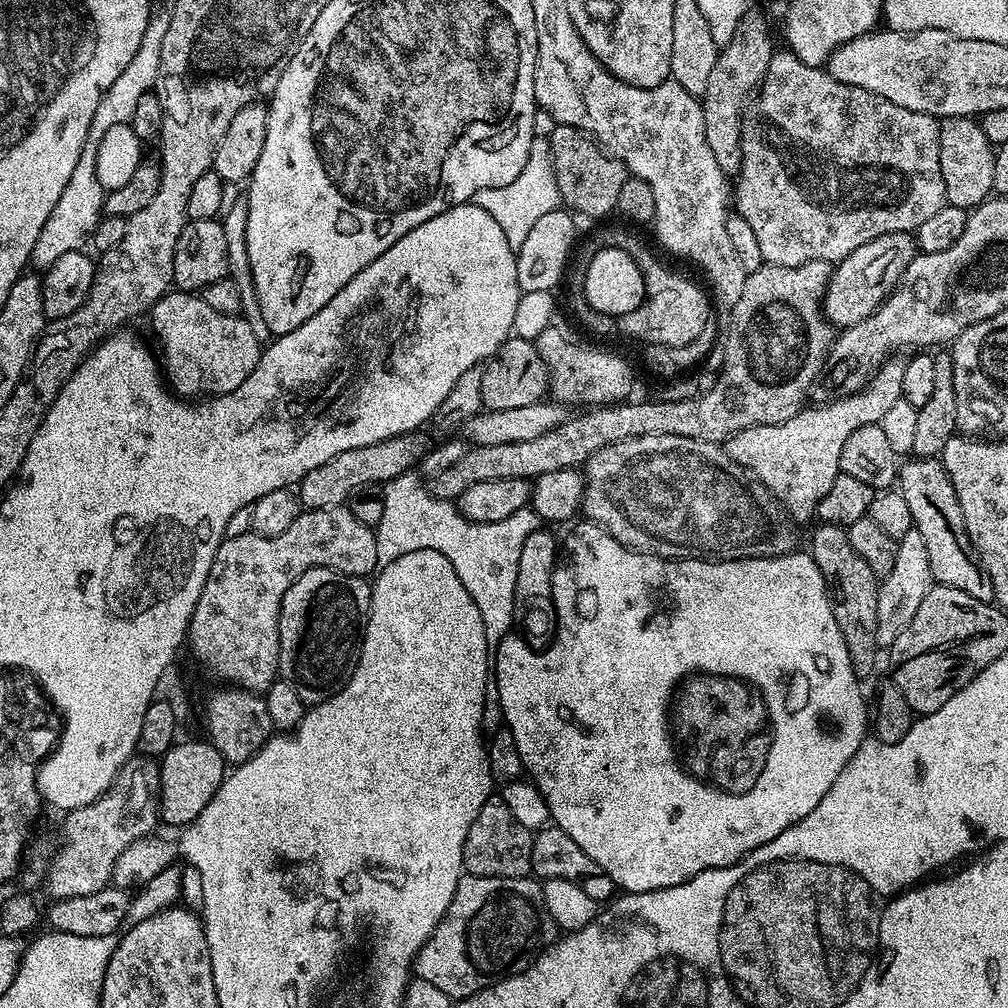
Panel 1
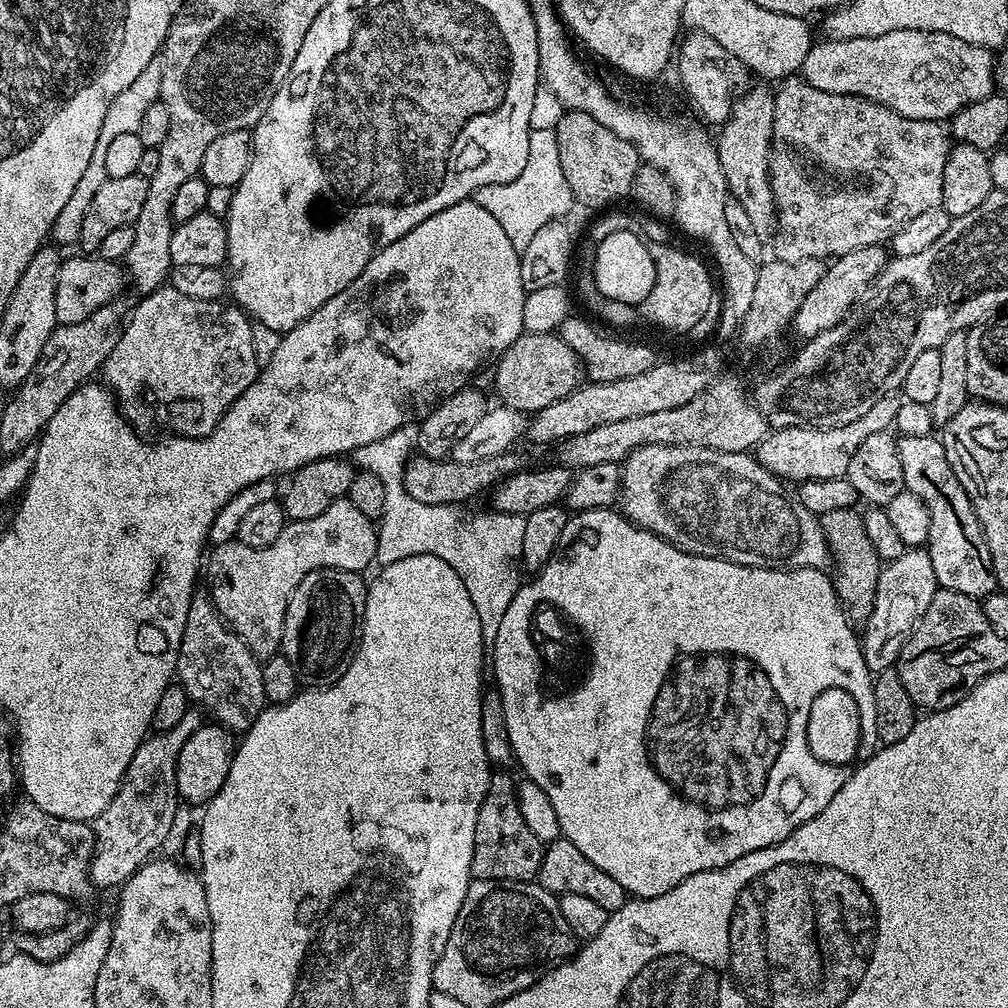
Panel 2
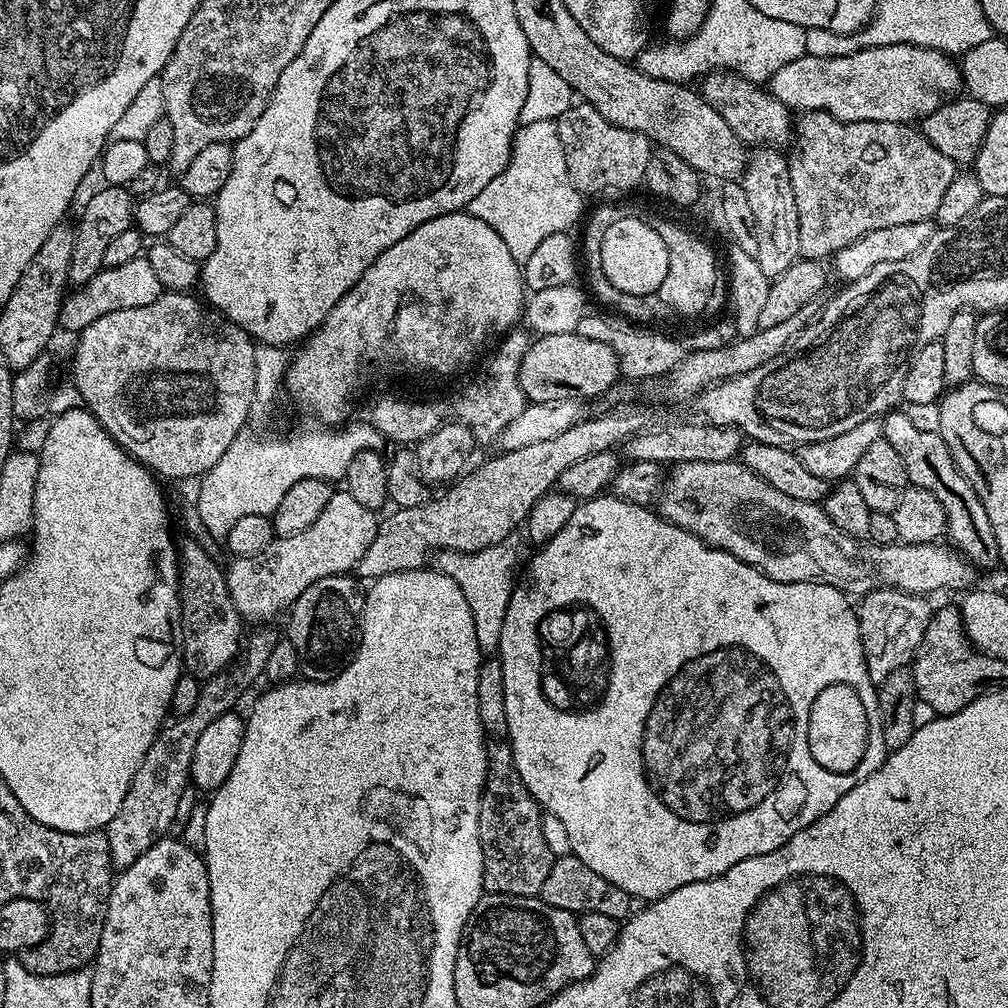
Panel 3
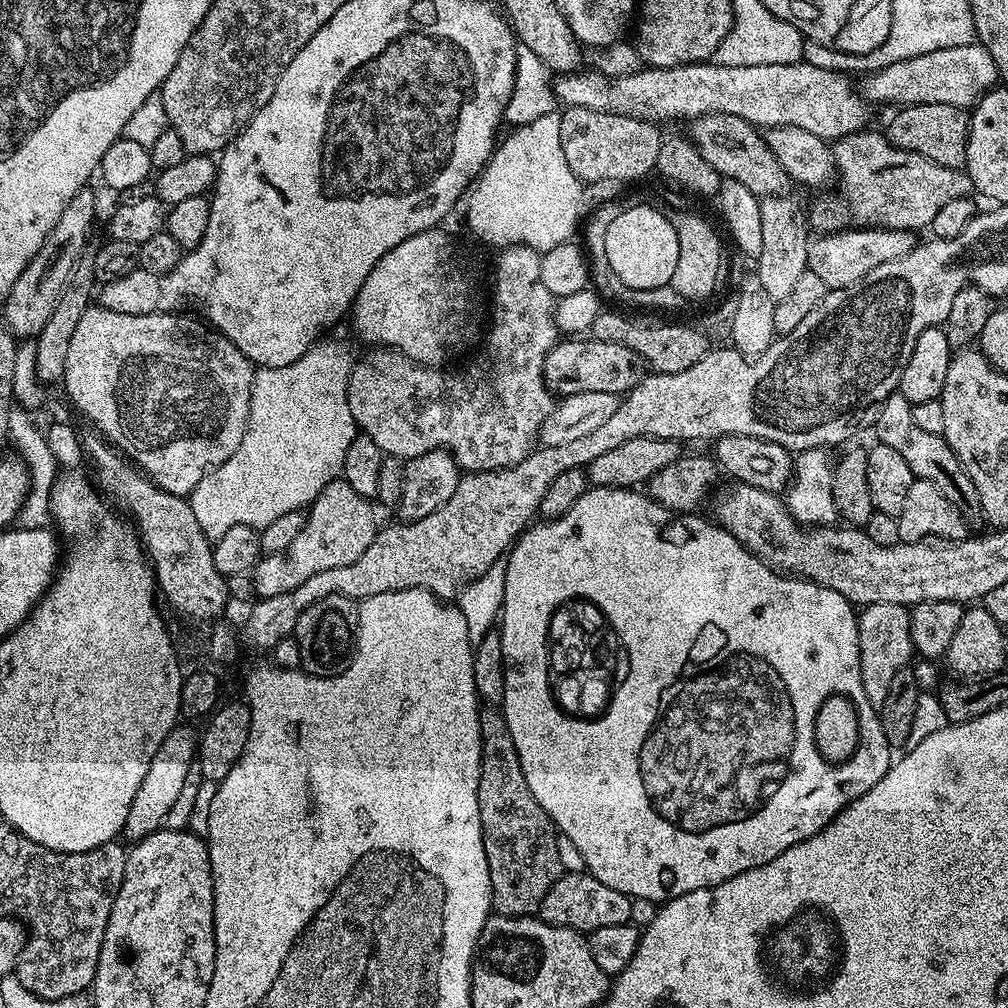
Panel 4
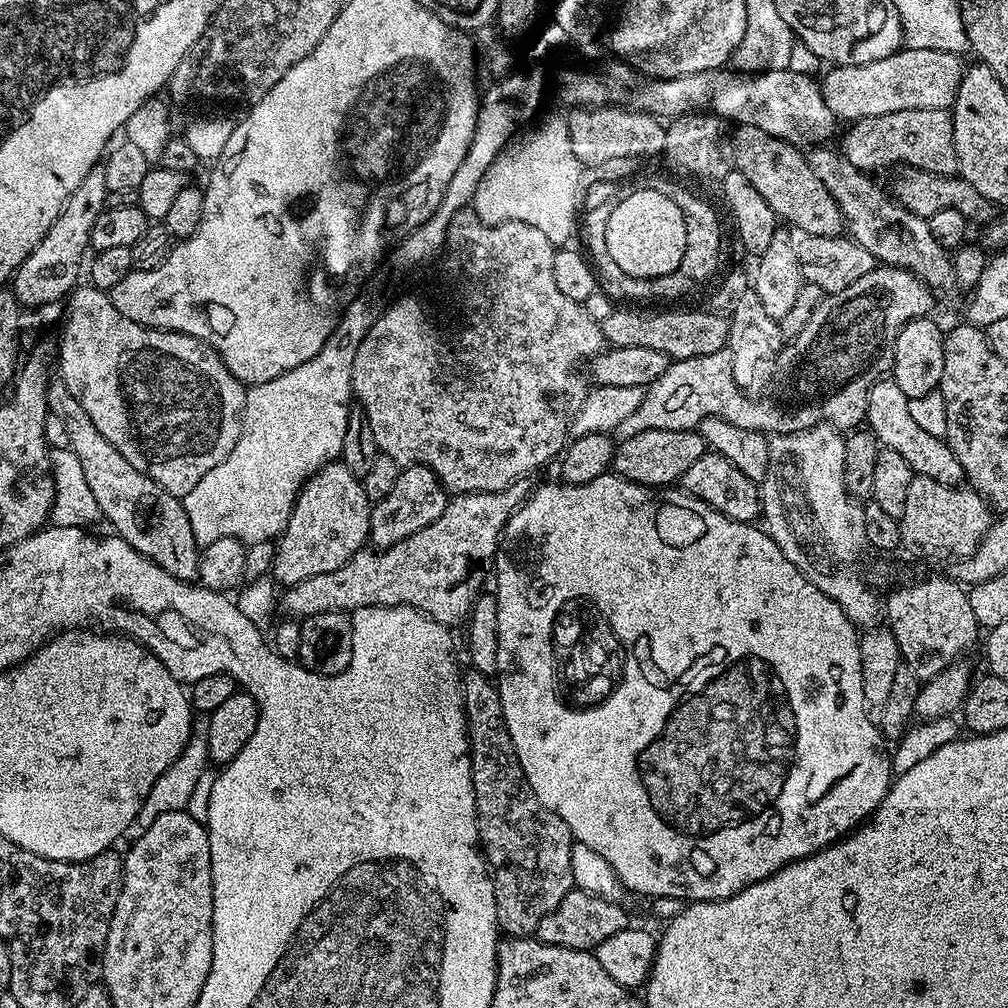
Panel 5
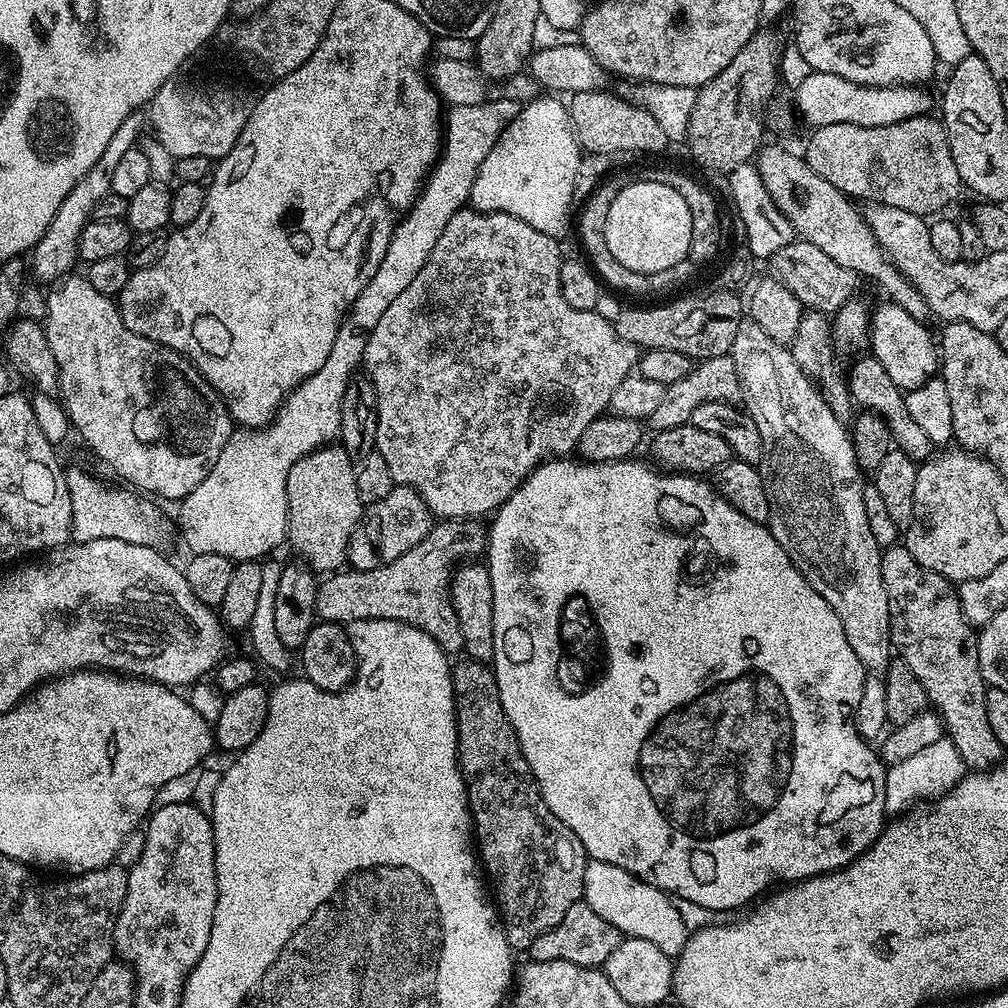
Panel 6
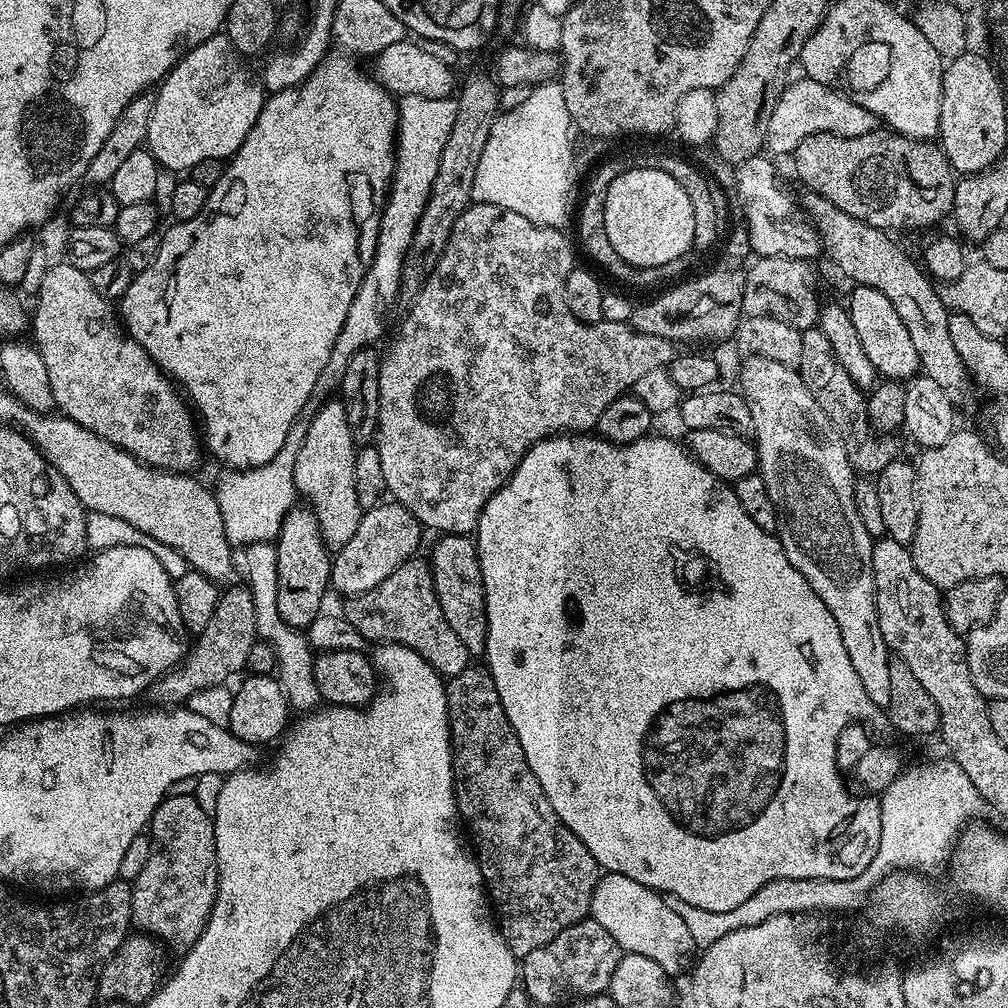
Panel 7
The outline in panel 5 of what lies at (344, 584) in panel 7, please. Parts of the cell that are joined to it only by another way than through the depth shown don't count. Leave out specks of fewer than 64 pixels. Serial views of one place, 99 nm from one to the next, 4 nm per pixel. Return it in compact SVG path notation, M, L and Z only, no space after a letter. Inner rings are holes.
M425 464L401 467L398 482L394 482L390 494L386 494L386 498L372 504L372 517L368 531L371 543L373 545L376 543L377 549L389 548L402 542L402 538L410 538L410 534L418 534L418 530L430 526L430 522L434 522L434 518L438 518L442 510L446 510L449 499L449 493Z

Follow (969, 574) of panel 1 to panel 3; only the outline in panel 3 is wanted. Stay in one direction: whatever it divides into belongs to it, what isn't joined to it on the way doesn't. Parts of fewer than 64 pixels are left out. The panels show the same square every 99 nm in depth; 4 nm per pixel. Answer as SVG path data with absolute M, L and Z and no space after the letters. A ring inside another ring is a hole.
M893 410L887 413L883 417L883 422L882 438L890 442L894 450L898 450L906 466L909 485L922 490L930 490L930 494L934 494L934 498L942 502L948 523L946 536L951 547L955 548L972 565L973 569L997 567L1000 564L998 542L994 542L994 526L990 526L990 518L986 518L986 506L982 506L974 486L970 486L970 482L958 470L939 432L917 430L914 422L910 422L907 411L904 410Z

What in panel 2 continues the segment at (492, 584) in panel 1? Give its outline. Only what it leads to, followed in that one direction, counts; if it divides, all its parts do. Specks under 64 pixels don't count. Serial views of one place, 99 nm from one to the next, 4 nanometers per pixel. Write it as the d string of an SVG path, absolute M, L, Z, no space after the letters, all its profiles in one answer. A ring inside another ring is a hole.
M408 426L386 438L378 438L378 442L370 442L370 446L357 448L354 453L355 467L378 474L386 489L386 510L378 521L375 563L393 564L414 554L434 554L434 558L442 558L442 562L462 578L462 586L466 586L466 594L470 594L470 602L474 602L478 622L482 622L484 643L491 646L506 614L506 606L510 606L522 583L518 561L526 522L518 514L487 510L471 516L455 504L430 506L426 502L414 502L414 498L406 494L404 468L417 451L417 442L418 427Z

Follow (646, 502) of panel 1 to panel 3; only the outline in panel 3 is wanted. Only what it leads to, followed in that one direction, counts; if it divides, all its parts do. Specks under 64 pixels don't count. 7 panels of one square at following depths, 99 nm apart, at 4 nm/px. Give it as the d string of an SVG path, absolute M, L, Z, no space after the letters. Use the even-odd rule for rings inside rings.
M739 459L727 460L726 462L694 462L690 460L681 464L671 465L664 482L664 487L658 497L658 511L664 519L672 524L682 526L682 530L694 534L699 540L709 544L710 547L734 554L734 558L754 566L759 572L778 582L786 582L787 584L790 582L814 582L815 584L834 586L839 592L843 592L849 598L862 598L866 594L875 591L876 588L897 588L915 596L931 597L933 595L932 592L940 592L943 588L960 588L959 590L964 590L973 583L973 581L971 582L972 575L974 575L972 565L955 548L947 543L901 544L897 542L894 544L873 544L865 542L863 539L838 530L838 526L834 526L834 522L830 522L830 518L820 504L798 502L798 498L789 498L786 494L782 494L782 490L774 490L774 486L770 486L770 482L762 482L762 478L758 478L758 474L754 474L754 470L747 468Z

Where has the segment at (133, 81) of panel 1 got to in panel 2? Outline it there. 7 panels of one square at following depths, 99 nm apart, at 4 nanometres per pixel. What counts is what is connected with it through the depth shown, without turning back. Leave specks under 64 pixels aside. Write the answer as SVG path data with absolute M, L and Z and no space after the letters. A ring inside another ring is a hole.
M157 58L150 62L150 66L146 66L146 70L142 70L142 74L138 74L138 78L134 78L134 82L130 82L130 86L126 86L126 90L122 90L122 94L118 94L118 98L114 98L114 102L110 102L110 110L106 110L106 119L102 121L102 130L98 130L98 143L94 146L94 154L90 154L90 162L86 162L86 170L82 174L82 178L78 178L78 186L74 186L74 194L70 194L66 206L62 206L58 218L54 218L50 236L53 241L57 240L57 242L55 241L57 245L79 245L86 210L94 198L94 193L101 188L102 182L108 180L106 150L110 146L110 141L118 138L118 134L140 132L143 129L144 119L148 116L148 108L157 107L161 90L162 62Z

